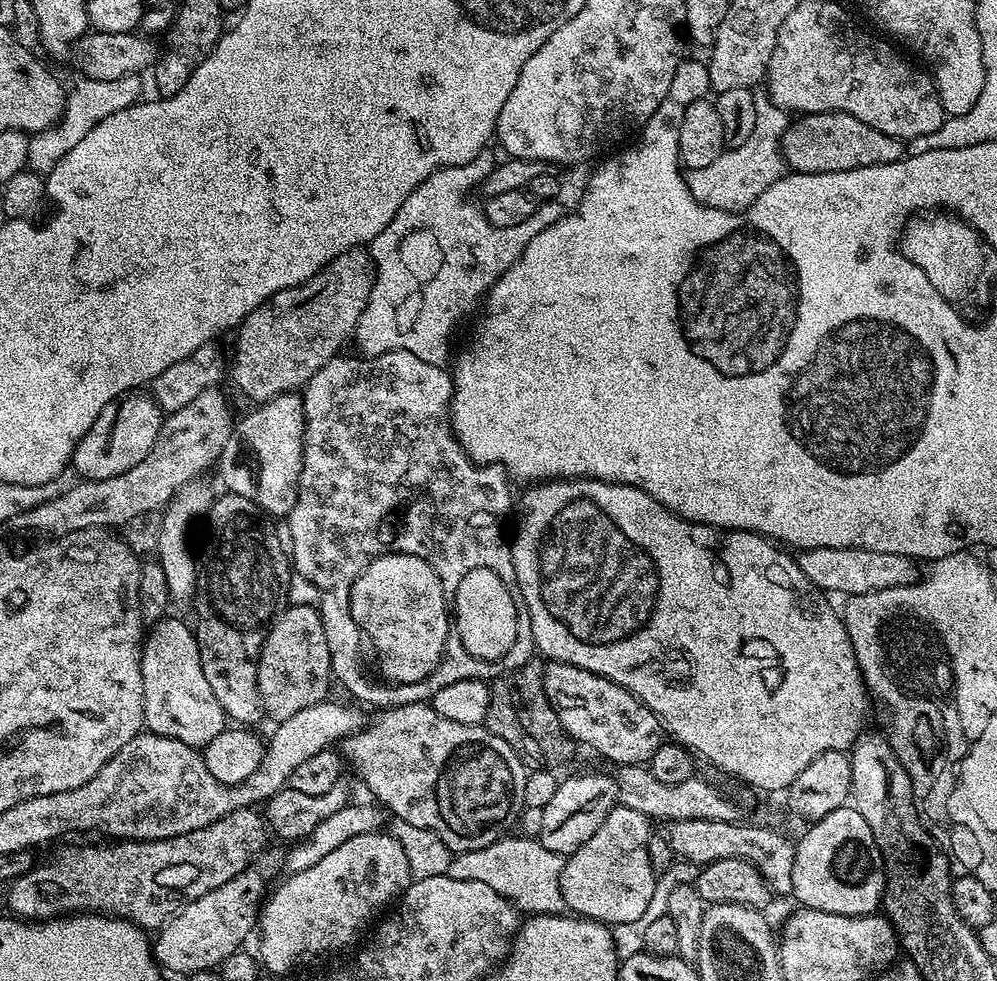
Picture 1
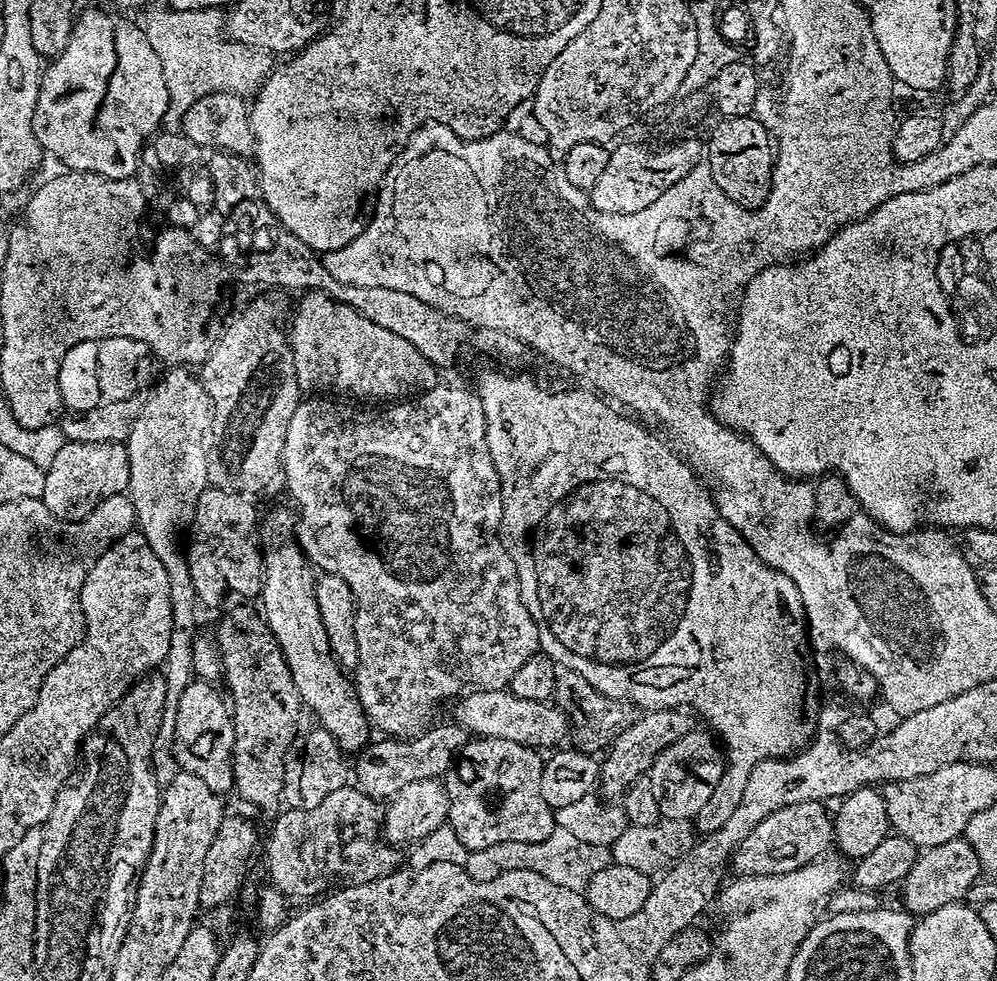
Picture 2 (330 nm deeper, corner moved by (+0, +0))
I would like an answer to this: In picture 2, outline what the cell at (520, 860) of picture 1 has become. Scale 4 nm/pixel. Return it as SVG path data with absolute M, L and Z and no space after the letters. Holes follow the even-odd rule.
M556 827L550 838L542 842L498 842L498 846L486 846L486 850L469 852L462 866L466 874L474 878L474 882L490 882L490 878L498 878L498 874L506 874L510 870L534 870L534 874L542 874L542 878L558 886L579 892L587 888L594 874L609 863L608 848L590 846L590 842L581 842L576 835Z

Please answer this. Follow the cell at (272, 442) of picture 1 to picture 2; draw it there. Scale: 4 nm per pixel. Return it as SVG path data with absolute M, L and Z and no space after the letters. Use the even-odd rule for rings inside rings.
M276 508L265 520L263 517L258 539L264 557L264 582L258 600L264 603L264 621L284 654L294 686L298 686L301 705L320 719L317 720L319 727L334 734L334 742L338 742L345 754L359 753L370 743L370 721L356 693L355 683L332 653L330 638L326 638L326 626L322 626L316 597L318 576L299 545L294 528L292 532L291 514L284 508Z

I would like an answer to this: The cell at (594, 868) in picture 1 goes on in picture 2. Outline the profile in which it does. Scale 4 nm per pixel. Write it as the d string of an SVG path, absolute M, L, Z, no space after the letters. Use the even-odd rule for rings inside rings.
M819 800L798 802L794 806L774 810L770 818L762 818L762 822L758 822L758 826L754 826L754 830L750 830L747 838L737 846L730 861L731 871L736 871L737 877L790 874L790 870L798 870L821 859L834 844L833 817L824 808L827 807Z

